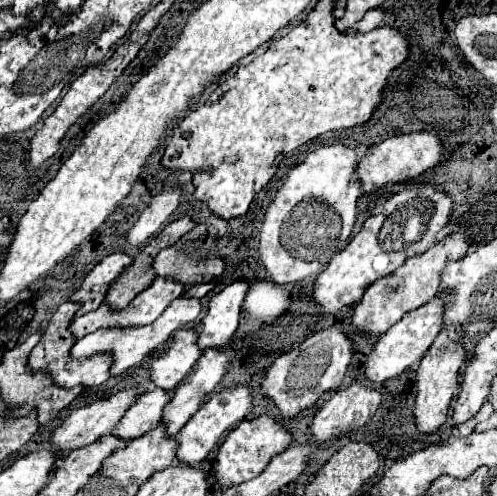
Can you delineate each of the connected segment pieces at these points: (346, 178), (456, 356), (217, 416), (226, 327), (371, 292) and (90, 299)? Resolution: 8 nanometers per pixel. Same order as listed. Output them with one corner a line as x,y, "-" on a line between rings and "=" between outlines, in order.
320,147
286,175
260,231
260,257
274,283
296,283
318,275
336,253
346,249
356,221
356,201
362,191
358,183
352,183
356,159
358,155
350,147
=
442,329
436,337
436,341
432,343
432,347
428,349
426,357
422,359
418,373
416,373
416,409
414,409
414,417
416,417
416,427
420,433
424,435
434,435
440,425
446,423
448,419
448,405
452,401
454,391
458,389
458,373
462,369
462,365
466,363
466,351
462,347
462,343
456,343
448,337
446,329
=
238,385
236,389
224,389
216,395
212,395
198,411
196,415
182,427
182,431
174,437
174,441
178,443
178,449
176,449
176,459
184,465
200,465
206,455
210,451
214,451
222,439
230,433
232,427
236,427
240,421
246,419
246,415
250,413
250,407
252,407
252,399
250,399
250,389
248,387
242,387
=
234,281
210,299
208,311
198,327
198,347
202,351
224,349
232,341
232,335
238,329
240,307
246,291
246,281
=
462,235
446,237
440,243
436,243
434,247
430,247
428,251
424,251
422,255
406,259
406,263
400,269
396,269
394,273
374,281
366,289
362,301
358,305
354,305
354,309
352,309
352,327
358,329
360,333
368,335
368,337
378,339
382,333
386,333
386,329
390,325
400,321
400,317
404,313
414,311
420,305
426,305
430,299
434,299
438,295
440,275
442,275
444,267
450,261
462,259
466,255
468,247
470,247
470,241
466,237
462,237
=
112,253
108,257
104,257
84,279
82,287
78,291
72,293
72,301
80,301
82,307
76,313
76,317
94,311
102,305
110,285
116,281
116,277
134,263
134,257
126,255
126,253

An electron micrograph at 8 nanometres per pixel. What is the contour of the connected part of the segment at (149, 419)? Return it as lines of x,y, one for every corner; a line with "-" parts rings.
154,389
150,393
144,393
128,407
120,423
114,427
112,435
124,441
142,437
144,433
152,431
160,423
162,415
162,405
170,399
168,393
162,393
162,389

